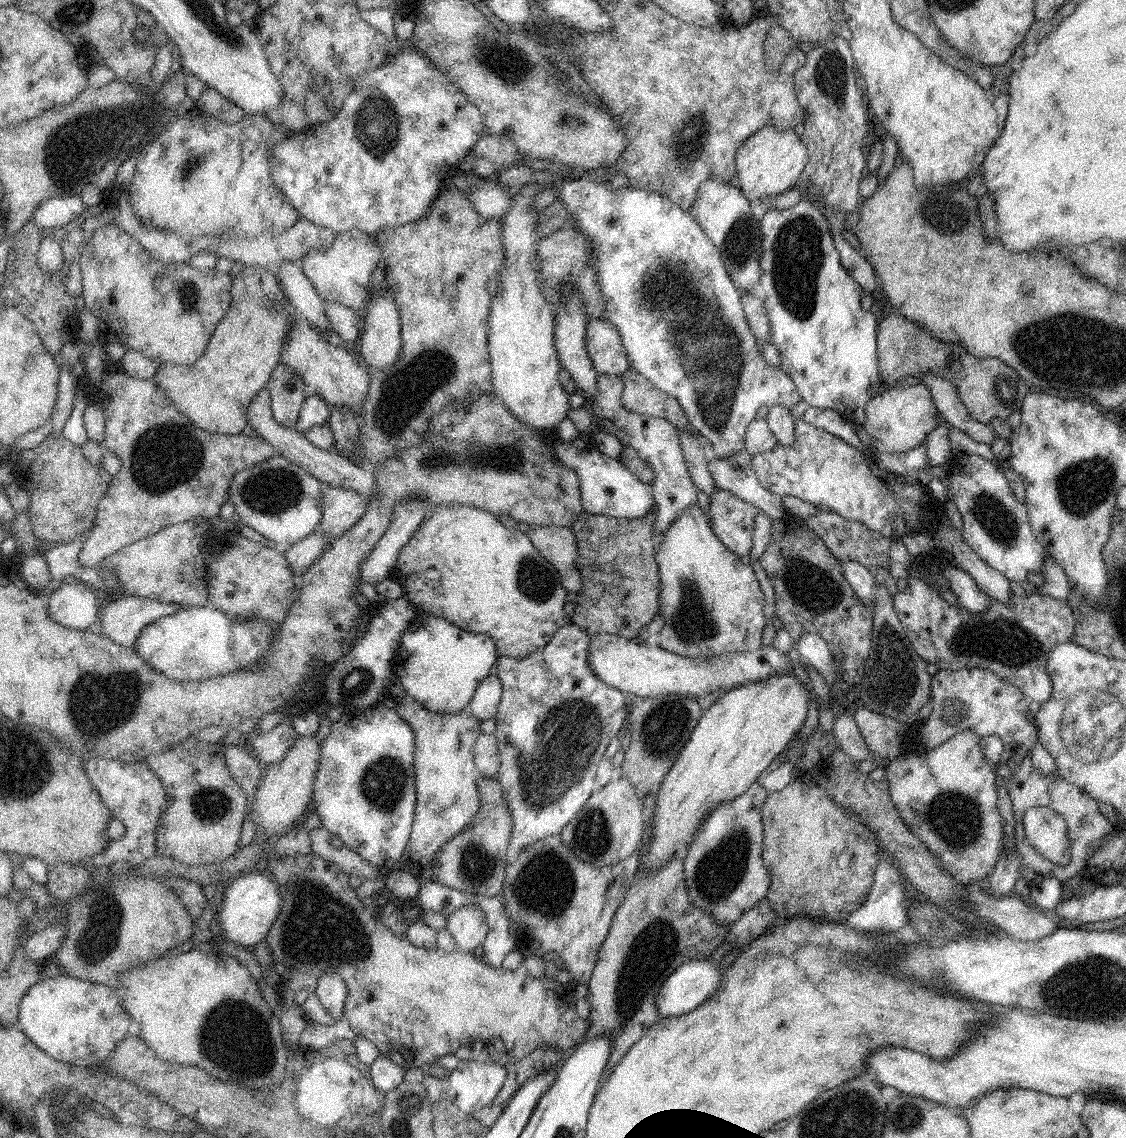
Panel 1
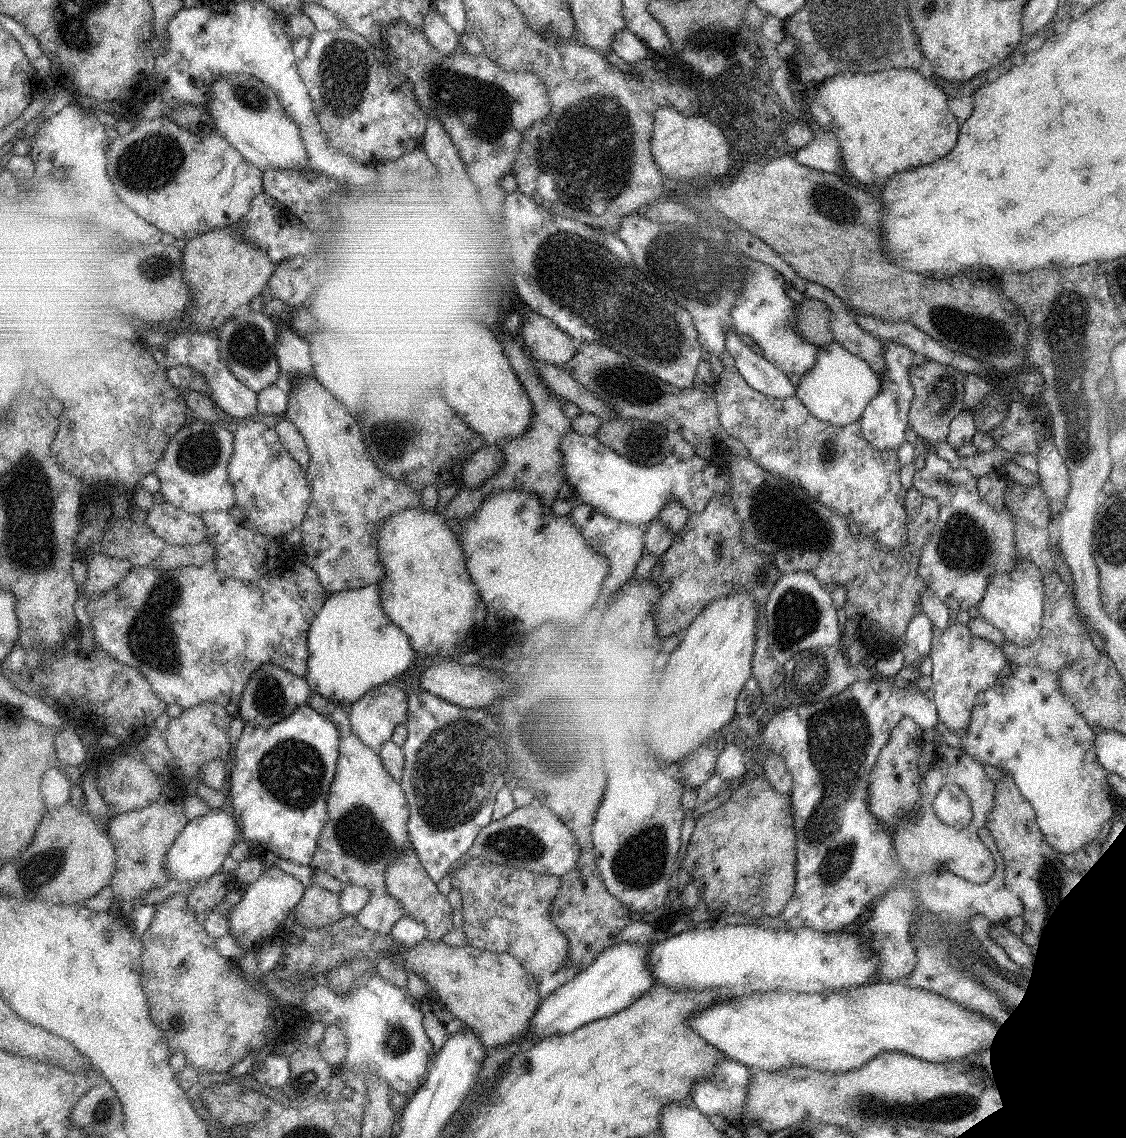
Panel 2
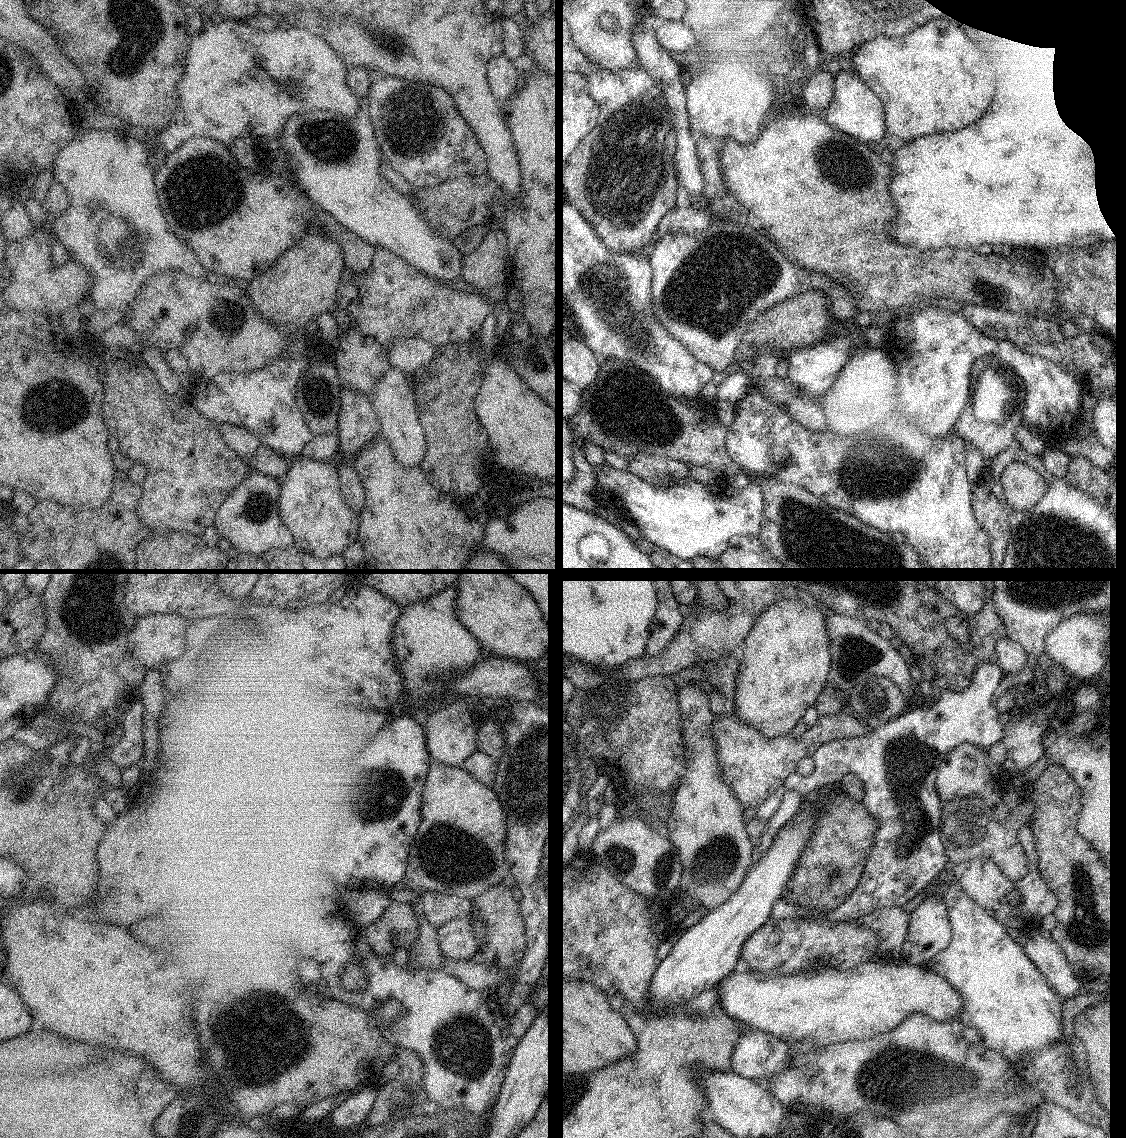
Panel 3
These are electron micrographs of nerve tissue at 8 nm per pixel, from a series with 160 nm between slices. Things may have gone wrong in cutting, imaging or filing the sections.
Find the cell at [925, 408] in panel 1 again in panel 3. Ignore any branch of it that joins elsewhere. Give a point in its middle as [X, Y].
[862, 398]

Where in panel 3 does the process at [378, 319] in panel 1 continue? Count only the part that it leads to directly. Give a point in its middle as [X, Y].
[397, 407]

